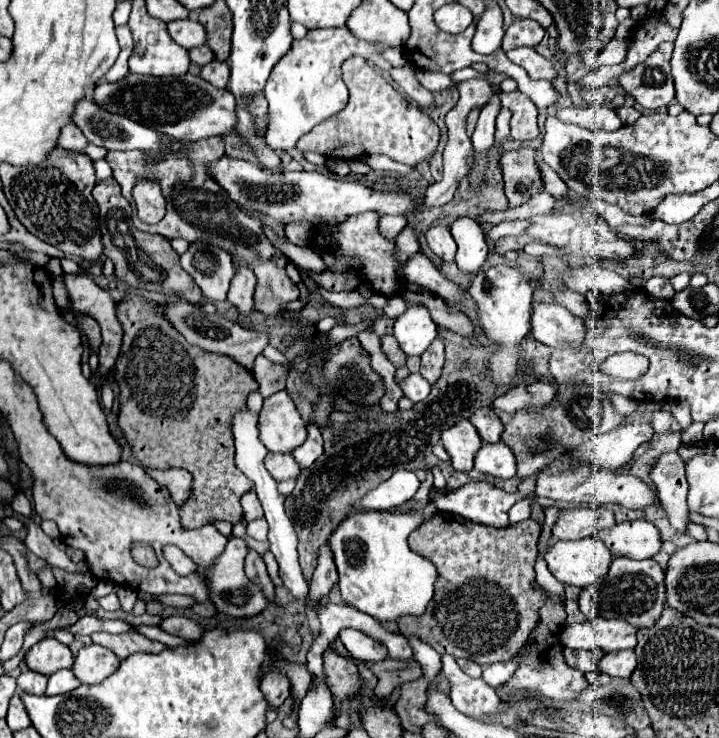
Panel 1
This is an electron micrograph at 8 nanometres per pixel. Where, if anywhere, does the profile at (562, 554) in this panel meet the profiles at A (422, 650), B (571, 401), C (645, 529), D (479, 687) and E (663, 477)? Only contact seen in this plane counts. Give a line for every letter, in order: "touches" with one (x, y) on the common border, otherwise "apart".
A: apart
B: apart
C: touches (605, 546)
D: apart
E: apart

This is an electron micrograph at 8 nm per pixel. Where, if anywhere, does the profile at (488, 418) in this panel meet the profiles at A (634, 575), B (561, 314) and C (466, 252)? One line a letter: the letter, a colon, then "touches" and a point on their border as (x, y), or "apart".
A: apart
B: apart
C: apart

